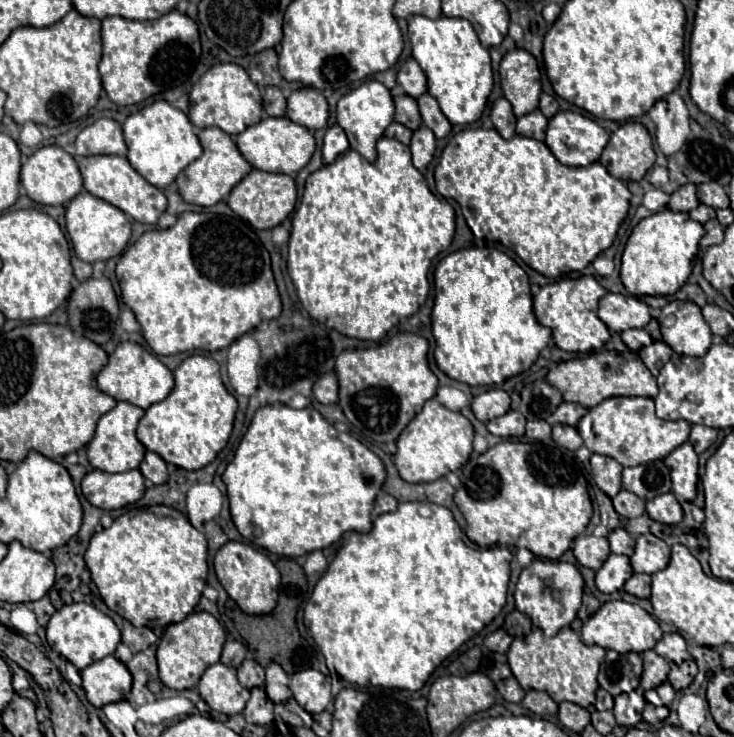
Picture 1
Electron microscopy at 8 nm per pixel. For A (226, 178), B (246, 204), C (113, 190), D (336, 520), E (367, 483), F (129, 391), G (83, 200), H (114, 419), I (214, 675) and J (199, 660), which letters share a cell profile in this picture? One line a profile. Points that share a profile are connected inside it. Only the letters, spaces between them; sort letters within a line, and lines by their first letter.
A
B
C
D E
F
G
H
I
J

